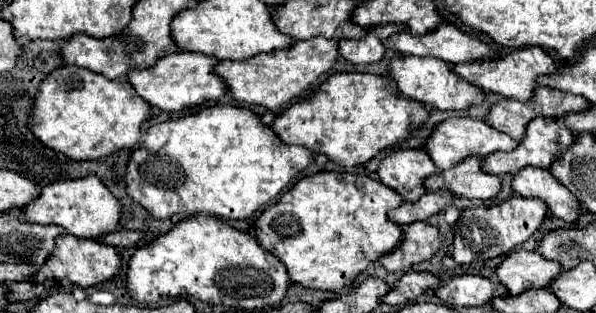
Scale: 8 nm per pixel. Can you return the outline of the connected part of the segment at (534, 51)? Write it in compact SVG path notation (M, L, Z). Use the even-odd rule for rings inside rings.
M519 48L519 50L513 50L507 56L501 56L495 60L483 60L483 62L475 62L475 64L457 64L457 66L453 66L453 72L459 78L475 84L481 90L523 102L533 96L537 76L553 74L553 72L557 72L557 66L541 48Z

